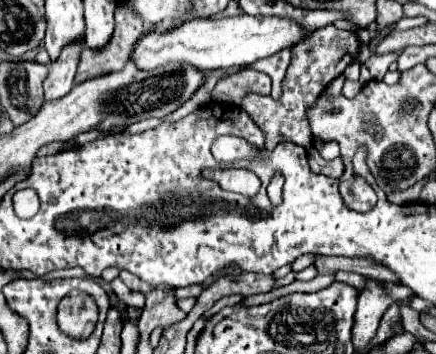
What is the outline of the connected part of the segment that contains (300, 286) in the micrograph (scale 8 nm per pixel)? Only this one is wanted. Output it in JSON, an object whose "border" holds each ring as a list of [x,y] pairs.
{"border":[[[318,274],[314,279],[309,281],[294,280],[289,285],[273,288],[270,292],[249,296],[245,298],[243,302],[248,304],[248,306],[260,305],[295,292],[317,292],[327,288],[332,282],[335,282],[335,274]]]}

